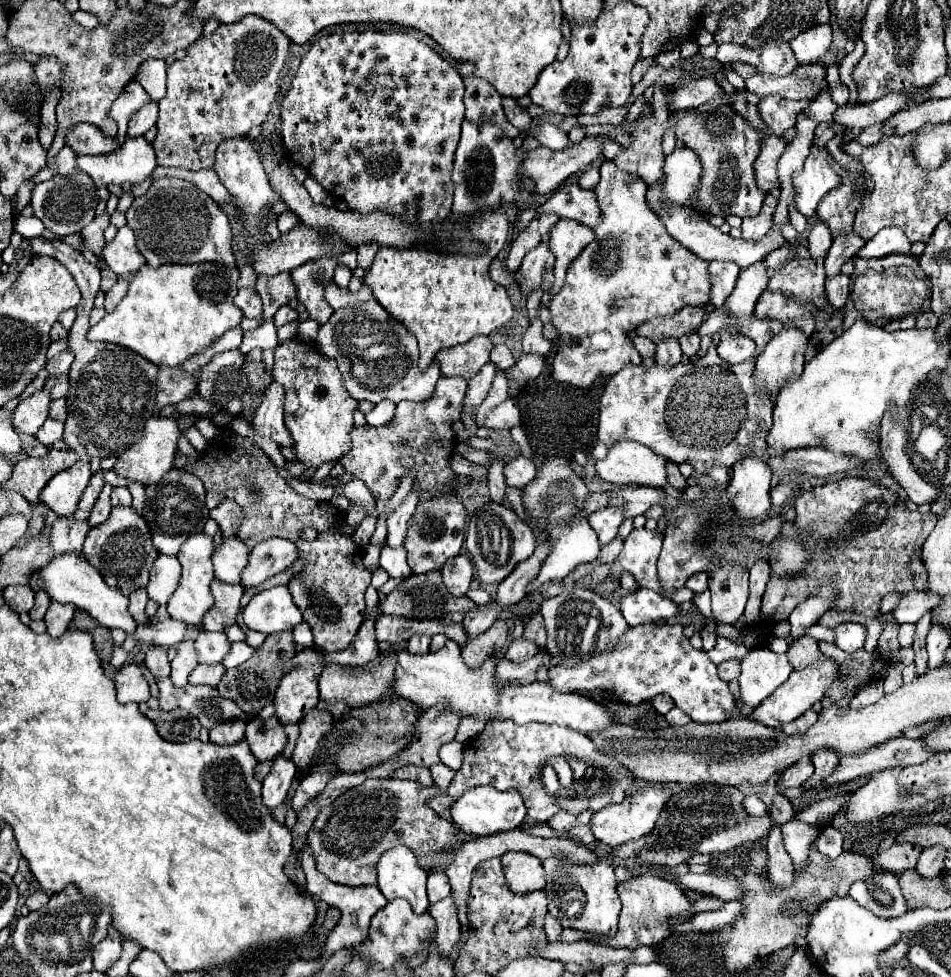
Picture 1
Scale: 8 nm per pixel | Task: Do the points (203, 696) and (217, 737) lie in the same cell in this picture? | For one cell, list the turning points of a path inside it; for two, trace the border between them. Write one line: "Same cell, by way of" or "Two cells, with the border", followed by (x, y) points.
Two cells, with the border (210, 731), (211, 728), (215, 727), (215, 724), (219, 724), (219, 722), (225, 720), (236, 720), (237, 718), (248, 719)

